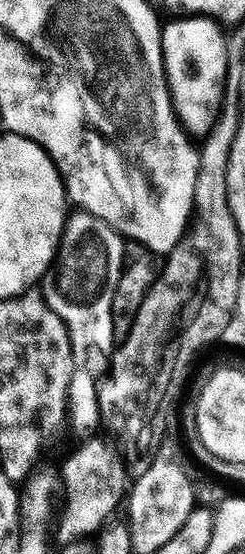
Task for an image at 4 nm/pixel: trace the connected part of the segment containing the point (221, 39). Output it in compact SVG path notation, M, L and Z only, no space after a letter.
M185 17L169 21L161 29L163 48L163 70L167 76L167 86L171 92L171 102L179 124L192 138L206 138L214 125L217 125L219 106L223 103L223 84L227 74L227 37L224 30L209 17Z

